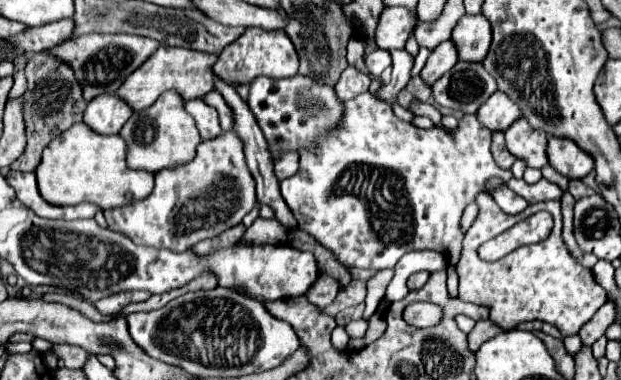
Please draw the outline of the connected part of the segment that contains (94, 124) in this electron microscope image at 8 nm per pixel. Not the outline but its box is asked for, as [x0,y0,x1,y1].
[84,95,132,135]

